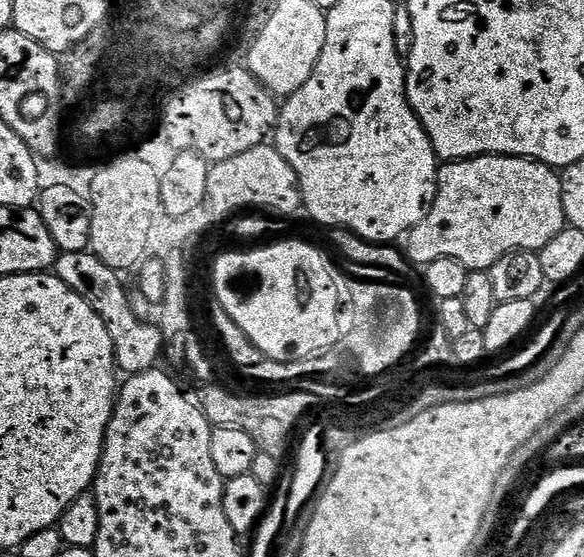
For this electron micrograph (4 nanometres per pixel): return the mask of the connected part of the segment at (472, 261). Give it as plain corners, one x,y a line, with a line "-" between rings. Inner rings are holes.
497,155
467,157
465,161
452,161
443,164
438,170
437,182
438,194
434,204
427,208
426,218
415,229
410,230
404,241
404,252
415,266
425,267
436,259
456,259
460,263
464,263
464,267
468,270
489,271
500,258
509,253
515,253
518,249
542,250
548,243
552,243
552,239
556,239
556,235
560,235
562,229
567,228
568,222
564,211
564,199
562,198
562,178
550,166
539,161
533,161
527,157
499,157

